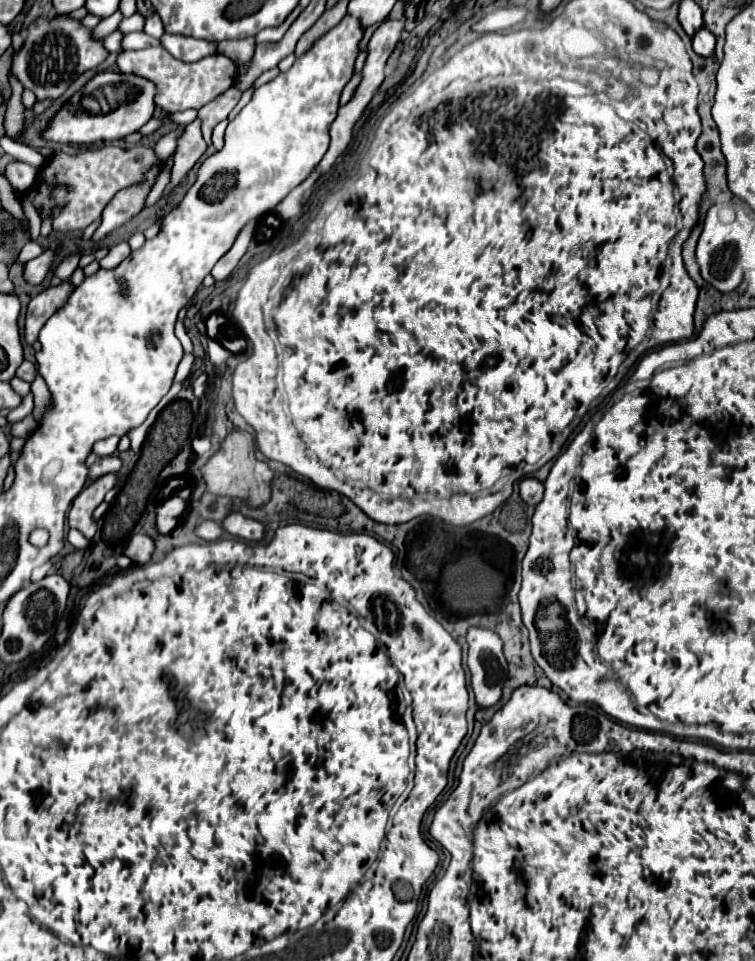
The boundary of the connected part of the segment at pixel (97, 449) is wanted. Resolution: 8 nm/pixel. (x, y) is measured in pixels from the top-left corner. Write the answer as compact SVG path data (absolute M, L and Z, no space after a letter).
M108 437L108 439L102 439L94 445L94 453L98 457L106 457L106 455L114 455L116 449L118 449L118 437Z

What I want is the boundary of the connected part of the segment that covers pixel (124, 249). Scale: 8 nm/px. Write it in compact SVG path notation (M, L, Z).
M118 243L118 245L110 247L110 249L108 249L108 255L106 255L104 259L100 259L98 263L100 263L100 267L110 269L110 267L116 267L116 265L118 265L122 259L126 259L128 255L130 255L128 243Z

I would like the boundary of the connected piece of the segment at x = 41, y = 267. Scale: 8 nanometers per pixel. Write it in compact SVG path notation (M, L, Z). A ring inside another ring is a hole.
M44 251L40 257L28 261L28 263L26 263L26 269L24 269L26 281L28 281L28 283L34 283L34 285L42 283L42 279L44 279L46 273L50 271L50 267L54 265L54 259L56 259L56 255L54 255L52 251Z

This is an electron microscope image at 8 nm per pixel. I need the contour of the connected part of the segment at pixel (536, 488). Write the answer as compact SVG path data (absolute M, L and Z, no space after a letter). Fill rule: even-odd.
M528 477L520 483L520 497L524 503L528 505L538 505L542 501L542 495L544 495L544 485L542 481L534 479L534 477Z

